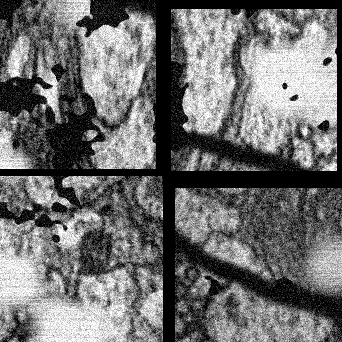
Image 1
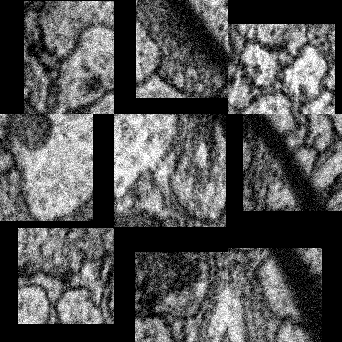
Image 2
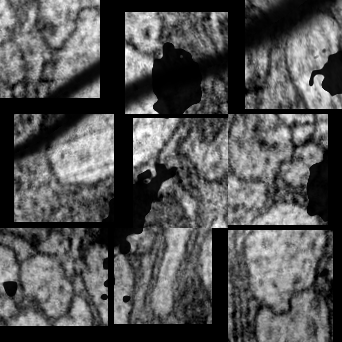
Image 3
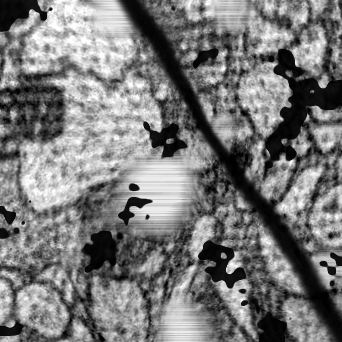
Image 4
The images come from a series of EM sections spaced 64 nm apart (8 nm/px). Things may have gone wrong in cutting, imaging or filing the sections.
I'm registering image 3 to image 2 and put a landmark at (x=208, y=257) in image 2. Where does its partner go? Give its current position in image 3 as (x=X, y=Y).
(x=193, y=204)

